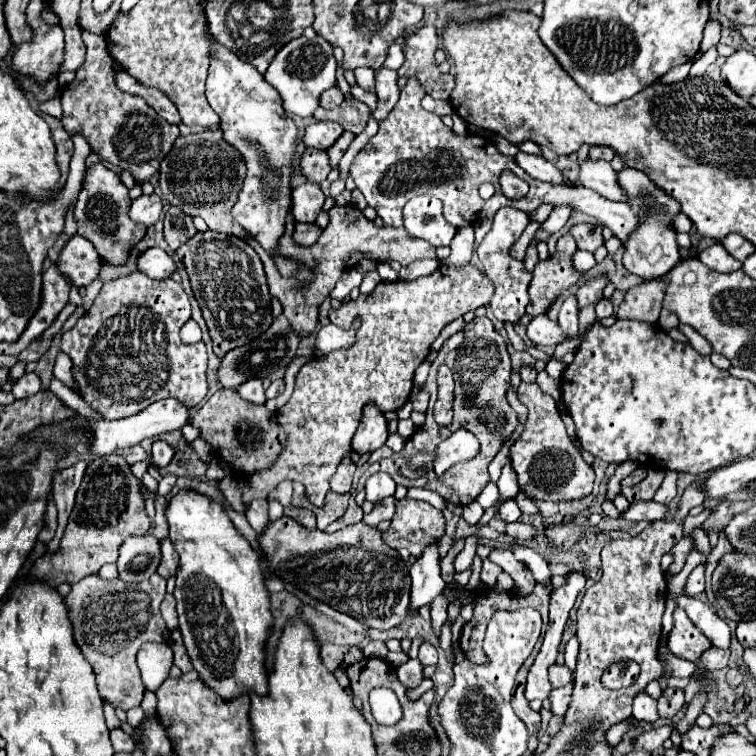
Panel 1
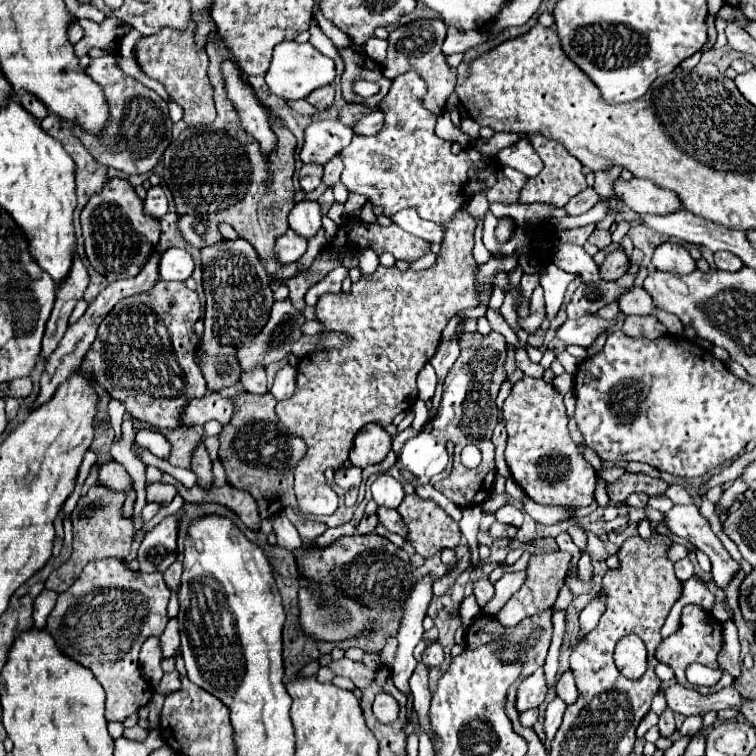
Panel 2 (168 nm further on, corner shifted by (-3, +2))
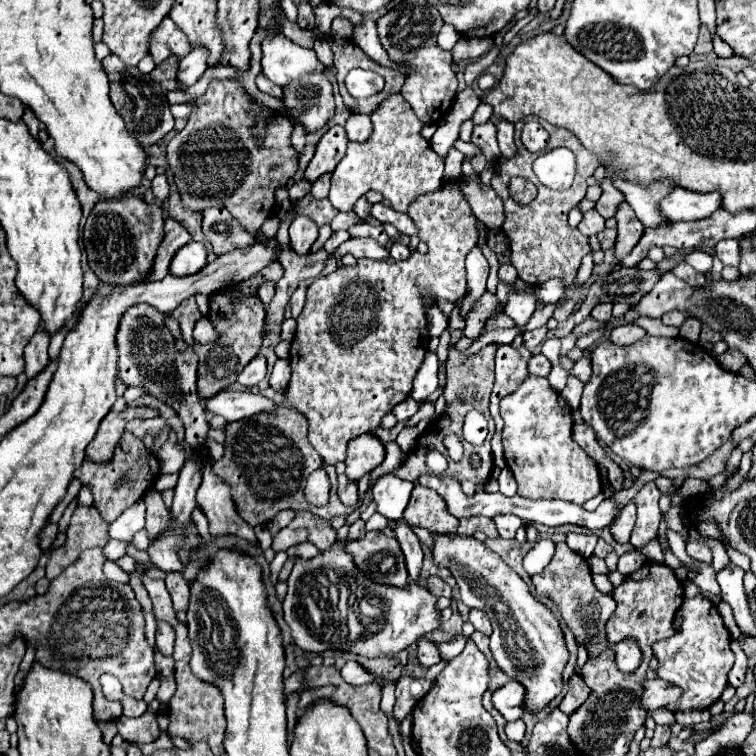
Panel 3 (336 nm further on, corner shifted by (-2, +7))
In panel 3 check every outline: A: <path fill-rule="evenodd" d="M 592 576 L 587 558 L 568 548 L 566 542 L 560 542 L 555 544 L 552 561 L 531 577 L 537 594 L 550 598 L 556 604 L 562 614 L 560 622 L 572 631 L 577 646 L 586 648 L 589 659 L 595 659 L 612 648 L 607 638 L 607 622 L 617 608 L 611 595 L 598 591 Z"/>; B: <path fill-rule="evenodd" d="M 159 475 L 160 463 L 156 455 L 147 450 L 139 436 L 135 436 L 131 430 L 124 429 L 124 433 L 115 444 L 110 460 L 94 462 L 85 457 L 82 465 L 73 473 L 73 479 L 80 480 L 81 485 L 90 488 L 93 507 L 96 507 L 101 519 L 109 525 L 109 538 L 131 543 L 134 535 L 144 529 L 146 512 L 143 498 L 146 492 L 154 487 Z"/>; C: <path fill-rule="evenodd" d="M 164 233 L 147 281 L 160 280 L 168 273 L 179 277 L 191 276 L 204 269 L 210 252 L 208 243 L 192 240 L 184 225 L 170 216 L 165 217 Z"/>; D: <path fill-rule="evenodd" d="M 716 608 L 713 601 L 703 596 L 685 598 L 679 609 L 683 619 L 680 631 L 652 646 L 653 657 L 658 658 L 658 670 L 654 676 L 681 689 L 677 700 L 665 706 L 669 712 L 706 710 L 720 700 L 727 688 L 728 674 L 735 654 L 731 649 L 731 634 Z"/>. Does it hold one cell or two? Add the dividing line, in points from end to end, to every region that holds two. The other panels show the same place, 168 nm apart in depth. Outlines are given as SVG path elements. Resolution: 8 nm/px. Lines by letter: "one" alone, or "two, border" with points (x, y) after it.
A: one
B: two, border (142, 499), (133, 503), (109, 525)
C: two, border (192, 240), (171, 258), (169, 263), (170, 272)
D: one

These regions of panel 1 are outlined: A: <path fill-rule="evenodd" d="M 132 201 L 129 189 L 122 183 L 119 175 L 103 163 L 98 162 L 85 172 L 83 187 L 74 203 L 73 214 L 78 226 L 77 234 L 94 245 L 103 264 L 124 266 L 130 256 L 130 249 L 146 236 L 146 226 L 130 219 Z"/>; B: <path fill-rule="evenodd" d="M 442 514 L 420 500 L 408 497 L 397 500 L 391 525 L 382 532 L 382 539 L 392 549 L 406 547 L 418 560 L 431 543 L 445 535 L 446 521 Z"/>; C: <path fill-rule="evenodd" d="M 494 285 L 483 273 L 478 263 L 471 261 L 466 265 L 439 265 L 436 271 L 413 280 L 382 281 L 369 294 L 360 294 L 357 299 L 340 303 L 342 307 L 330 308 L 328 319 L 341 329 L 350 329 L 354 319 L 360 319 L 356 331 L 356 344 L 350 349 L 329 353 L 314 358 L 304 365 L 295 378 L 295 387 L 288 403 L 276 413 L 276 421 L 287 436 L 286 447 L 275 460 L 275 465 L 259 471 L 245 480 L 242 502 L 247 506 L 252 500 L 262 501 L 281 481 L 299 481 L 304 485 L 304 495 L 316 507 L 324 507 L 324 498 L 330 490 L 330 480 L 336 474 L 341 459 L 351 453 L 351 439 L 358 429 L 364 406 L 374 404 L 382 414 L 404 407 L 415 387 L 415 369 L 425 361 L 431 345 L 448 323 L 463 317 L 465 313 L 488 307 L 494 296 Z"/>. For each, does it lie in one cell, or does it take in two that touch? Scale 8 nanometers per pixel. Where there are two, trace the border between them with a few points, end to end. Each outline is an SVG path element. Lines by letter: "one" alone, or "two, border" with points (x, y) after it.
A: one
B: one
C: one

